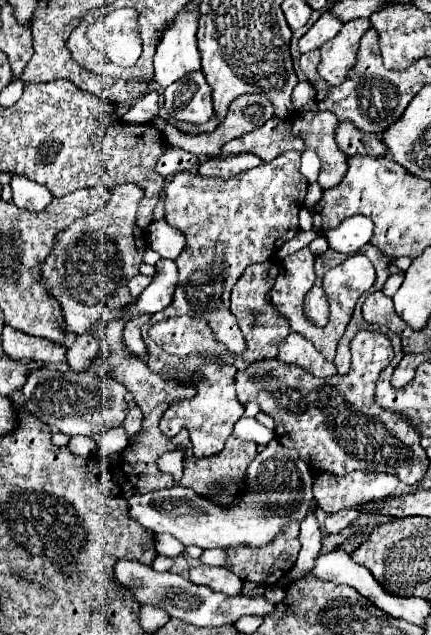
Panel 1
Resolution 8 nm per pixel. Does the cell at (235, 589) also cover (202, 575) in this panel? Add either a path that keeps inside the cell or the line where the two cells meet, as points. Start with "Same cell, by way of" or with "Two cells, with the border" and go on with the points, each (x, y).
Same cell, by way of (217, 575)

